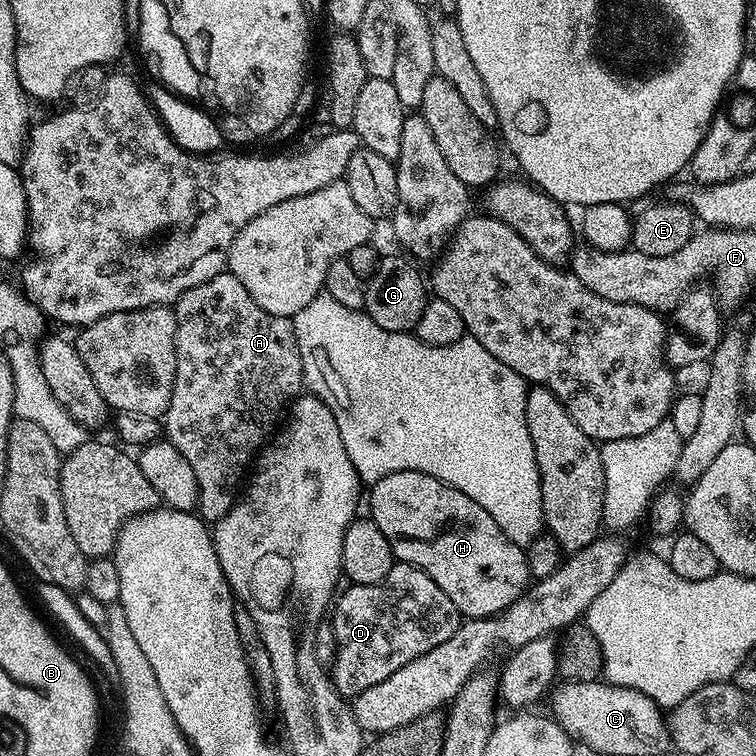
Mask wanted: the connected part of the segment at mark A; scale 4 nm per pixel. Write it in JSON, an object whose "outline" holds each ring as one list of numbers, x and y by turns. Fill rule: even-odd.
{"outline":[[227,270,183,292,175,301,174,311,176,377,162,424,167,439,184,455,186,462,194,466,200,487,200,519,215,522,232,509,237,495,236,483,244,467,255,461,266,441,277,431,282,413,301,395,304,384,302,358,298,354,291,319,262,310,262,306,250,298,246,286,242,286,242,282]]}

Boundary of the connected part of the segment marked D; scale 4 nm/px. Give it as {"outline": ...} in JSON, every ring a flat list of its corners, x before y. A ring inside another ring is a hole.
{"outline":[[393,563,382,582,352,584,342,592,330,616,336,635,336,662,330,679,345,698,355,698,420,655,434,650,458,630,462,621,460,611,446,598,438,582,413,564]]}

